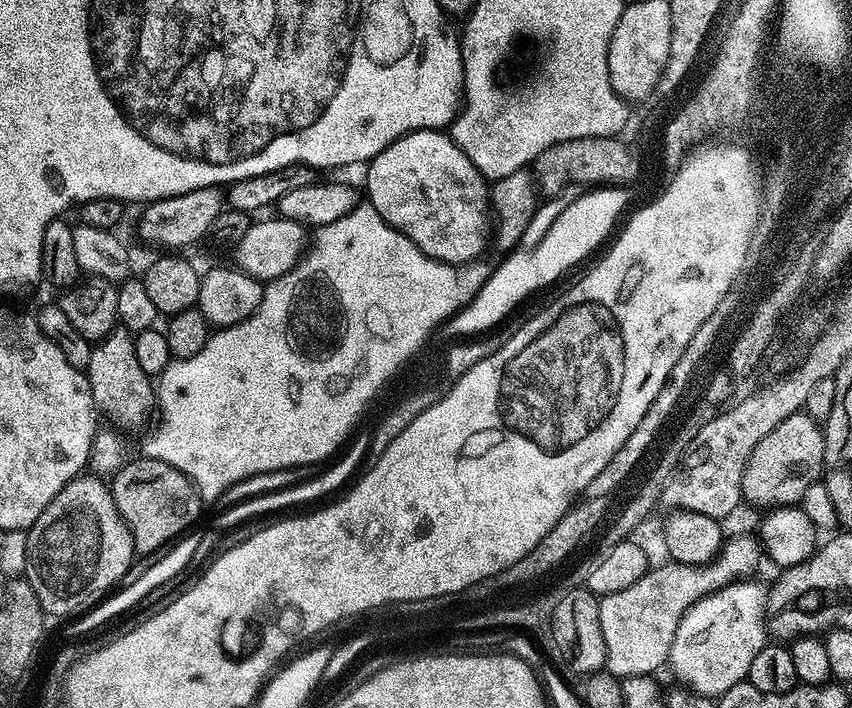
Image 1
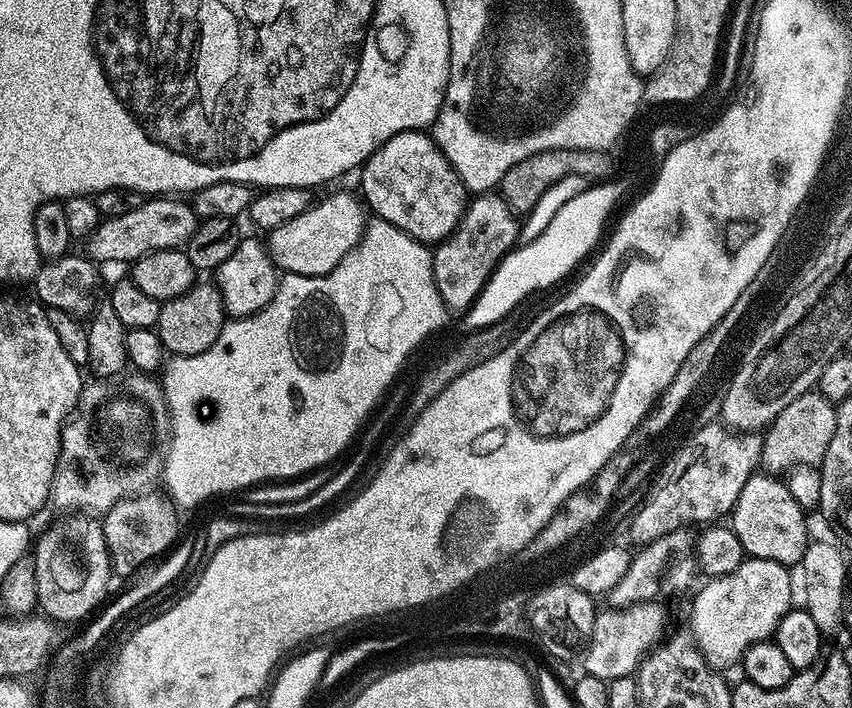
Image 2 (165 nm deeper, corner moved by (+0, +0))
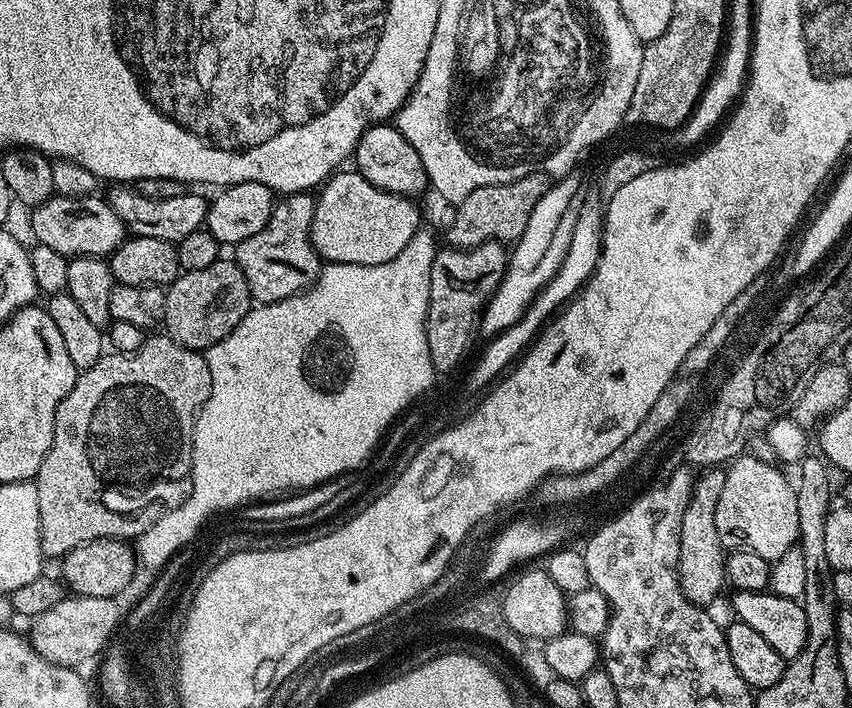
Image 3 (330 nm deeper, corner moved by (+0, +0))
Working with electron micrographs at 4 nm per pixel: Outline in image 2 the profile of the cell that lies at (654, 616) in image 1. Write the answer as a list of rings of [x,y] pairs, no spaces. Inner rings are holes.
[[[653,602],[622,609],[609,607],[606,612],[597,611],[594,630],[582,652],[583,671],[589,676],[606,681],[633,675],[639,668],[641,660],[665,635],[664,612],[660,606],[659,603]]]

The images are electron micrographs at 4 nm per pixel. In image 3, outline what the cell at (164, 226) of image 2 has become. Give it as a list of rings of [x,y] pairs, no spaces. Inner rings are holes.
[[[53,194],[46,202],[31,209],[32,236],[36,244],[50,246],[58,254],[66,257],[98,256],[107,258],[112,251],[126,239],[126,229],[118,214],[108,204],[107,199],[100,200],[96,194],[72,199],[68,196]]]

